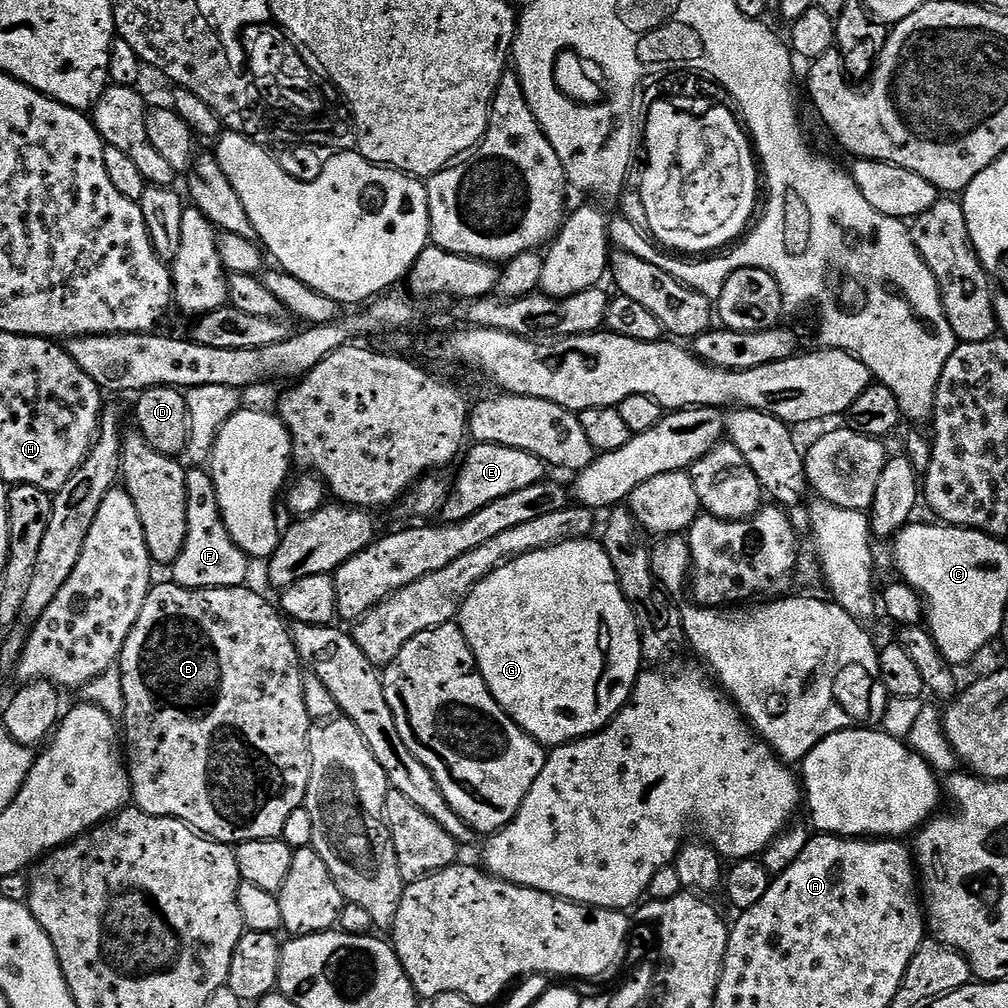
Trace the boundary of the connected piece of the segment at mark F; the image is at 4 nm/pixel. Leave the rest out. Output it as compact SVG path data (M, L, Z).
M200 466L189 467L187 473L186 542L182 554L170 566L171 583L180 588L243 588L249 583L250 558L230 538L230 530L226 530L212 473Z

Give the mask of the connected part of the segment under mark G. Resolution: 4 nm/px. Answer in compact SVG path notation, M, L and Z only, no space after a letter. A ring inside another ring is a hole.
M595 539L567 540L561 544L555 544L542 550L534 550L530 554L522 554L513 560L505 560L499 568L496 568L466 598L466 602L460 607L458 623L470 650L476 659L476 669L482 674L486 686L492 697L502 706L502 710L520 729L528 736L533 736L537 742L545 746L559 746L570 744L573 740L581 740L583 736L593 736L595 732L601 732L625 706L632 696L636 685L636 679L642 671L642 657L640 655L640 628L636 625L636 619L632 608L626 602L622 594L620 584L614 574L614 566L606 554L603 543Z

